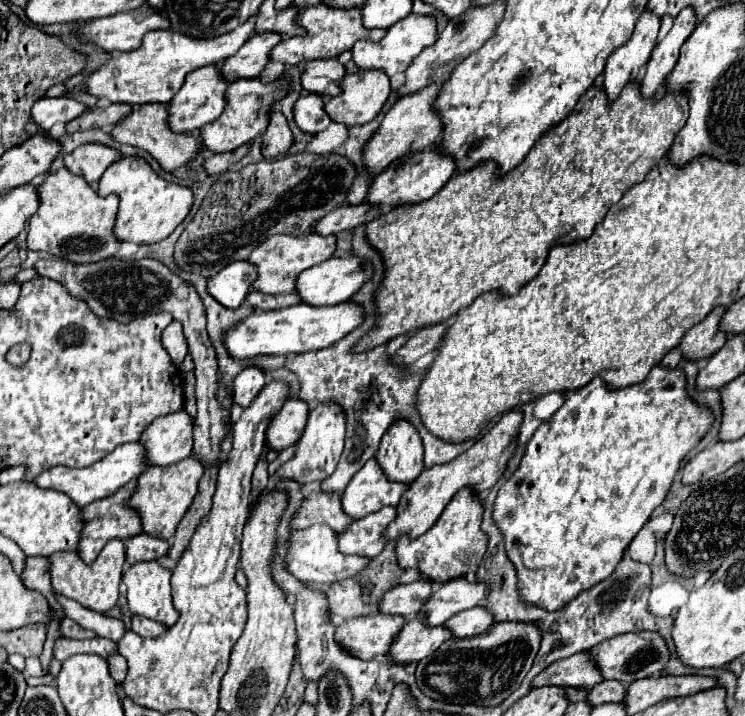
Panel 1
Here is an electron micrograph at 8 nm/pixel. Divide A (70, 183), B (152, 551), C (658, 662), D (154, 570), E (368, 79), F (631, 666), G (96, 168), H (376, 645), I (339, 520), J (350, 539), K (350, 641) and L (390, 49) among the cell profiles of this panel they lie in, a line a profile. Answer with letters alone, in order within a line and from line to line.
A
B
C F
D
E
G
H K
I
J
L

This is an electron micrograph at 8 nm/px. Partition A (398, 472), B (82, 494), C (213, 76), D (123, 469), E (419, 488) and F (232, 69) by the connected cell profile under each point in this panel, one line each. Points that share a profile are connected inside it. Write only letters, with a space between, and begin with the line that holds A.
A
B D
C
E
F

